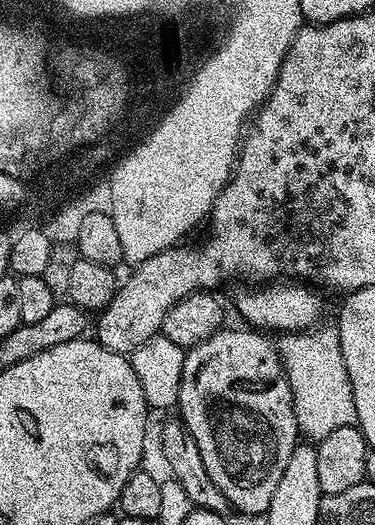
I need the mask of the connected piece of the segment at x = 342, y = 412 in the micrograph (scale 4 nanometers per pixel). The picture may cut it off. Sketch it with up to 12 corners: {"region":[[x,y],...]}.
{"region":[[335,323],[283,333],[299,435],[356,424]]}

